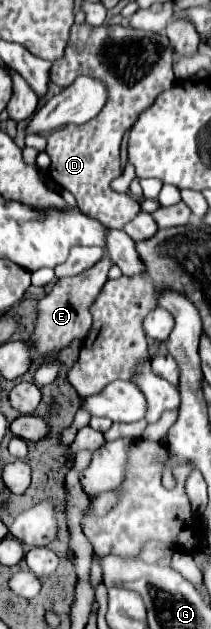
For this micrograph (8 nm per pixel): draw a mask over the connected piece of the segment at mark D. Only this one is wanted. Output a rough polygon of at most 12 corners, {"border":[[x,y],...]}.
{"border":[[73,24],[108,101],[47,136],[49,176],[83,214],[123,228],[121,140],[175,84],[169,38]]}

